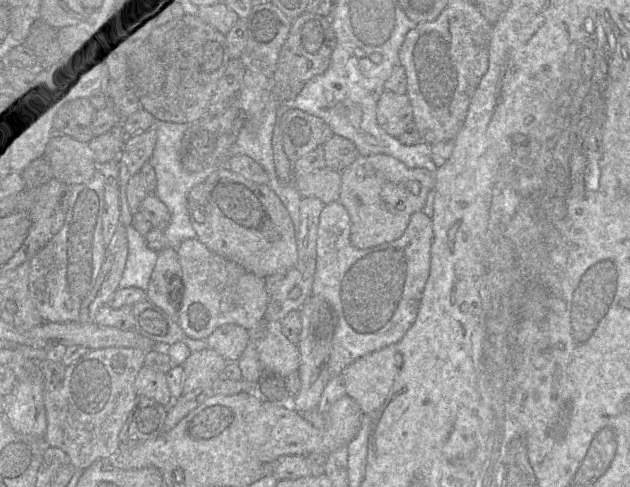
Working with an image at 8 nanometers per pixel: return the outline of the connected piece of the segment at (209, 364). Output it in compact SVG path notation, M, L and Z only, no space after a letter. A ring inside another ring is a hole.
M209 347L192 352L183 363L183 394L195 395L199 401L214 395L211 394L212 384L224 373L227 363L225 358Z

